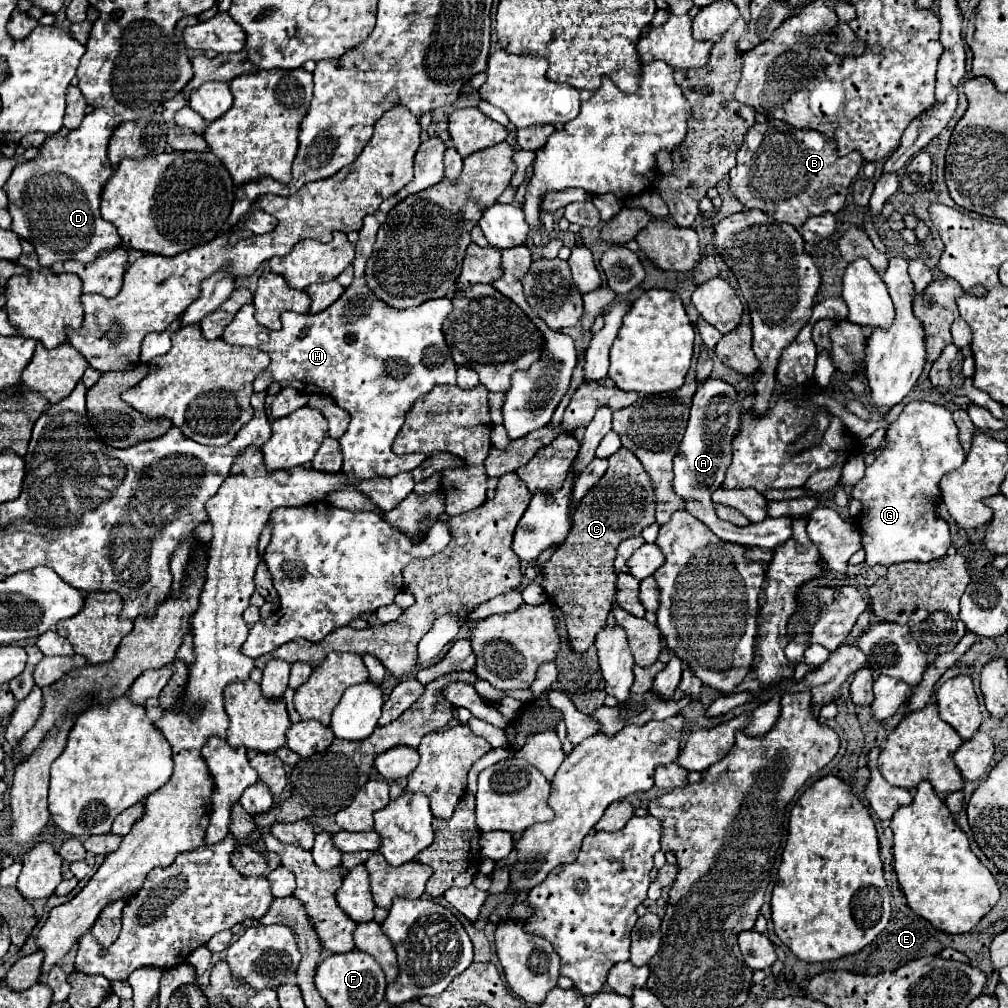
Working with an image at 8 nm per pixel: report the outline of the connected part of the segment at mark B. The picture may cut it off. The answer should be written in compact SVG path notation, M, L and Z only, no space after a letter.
M766 120L762 124L754 124L746 138L742 148L738 150L738 164L730 170L730 192L736 196L746 208L756 208L778 222L788 222L796 228L800 228L810 216L820 216L824 212L836 214L846 200L848 186L856 178L864 164L864 158L860 152L850 152L848 156L838 156L836 142L832 138L816 132L816 130L796 130L794 126L788 126L786 122Z

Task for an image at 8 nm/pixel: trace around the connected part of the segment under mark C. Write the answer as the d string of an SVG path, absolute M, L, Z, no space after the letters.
M620 448L608 462L606 474L580 500L572 516L570 536L544 564L542 588L562 610L568 638L576 652L586 652L588 646L594 644L596 632L606 626L606 616L616 594L614 558L620 542L640 534L646 526L656 522L654 486L640 460L630 450Z

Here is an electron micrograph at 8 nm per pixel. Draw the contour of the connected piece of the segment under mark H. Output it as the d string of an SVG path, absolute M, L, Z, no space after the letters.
M428 138L420 144L416 158L414 158L414 180L406 184L400 192L396 192L392 198L384 200L378 208L376 214L364 218L364 226L360 232L360 240L356 242L356 258L354 258L354 280L352 284L344 290L344 294L326 310L318 314L296 314L296 312L284 312L282 314L282 330L268 330L256 324L254 317L253 303L247 304L238 310L230 326L224 330L222 340L228 344L238 344L238 346L254 346L270 354L270 366L256 376L254 382L254 392L264 392L268 386L278 384L280 388L296 388L302 394L326 394L336 400L340 408L344 408L350 414L350 426L348 432L340 438L342 454L344 454L344 466L342 470L348 476L356 476L360 480L372 478L372 476L396 476L404 470L414 470L424 456L396 456L392 452L392 442L396 438L396 432L402 428L408 410L414 406L418 398L428 394L434 386L456 385L456 373L458 366L450 356L446 338L442 334L442 322L444 316L452 312L452 300L450 298L438 298L432 302L424 302L416 308L408 310L392 310L386 302L380 302L376 294L366 284L366 262L372 254L372 246L376 242L376 232L384 224L388 212L392 206L402 202L404 198L418 194L424 188L430 188L438 184L444 178L444 150L446 142L442 138Z

